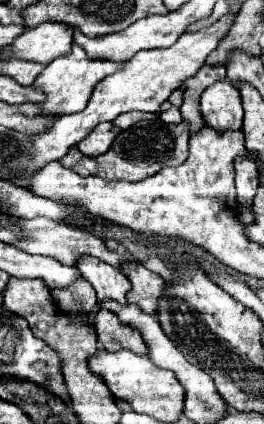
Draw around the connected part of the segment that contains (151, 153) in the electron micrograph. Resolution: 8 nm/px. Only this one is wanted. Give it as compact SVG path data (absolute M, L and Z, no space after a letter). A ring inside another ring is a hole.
M150 120L150 122L134 124L132 128L122 132L122 136L116 138L116 144L112 144L112 148L102 156L94 156L94 158L82 156L80 160L76 160L76 146L74 146L60 162L66 168L76 170L82 176L100 176L108 182L116 182L116 180L140 182L148 176L158 174L166 166L182 164L188 158L188 138L190 138L188 122L164 124L160 120ZM124 136L126 136L126 140L124 140Z

